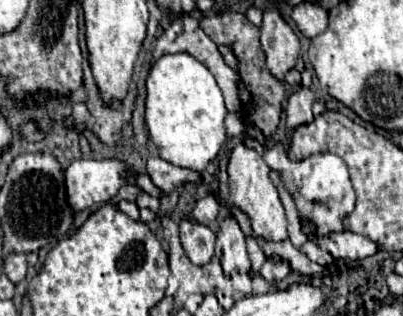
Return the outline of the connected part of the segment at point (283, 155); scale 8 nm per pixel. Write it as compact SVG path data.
M275 144L273 148L265 148L263 160L269 164L269 168L281 172L285 188L291 192L295 206L301 212L301 218L315 222L319 234L345 230L343 218L355 208L355 190L349 180L347 164L339 156L323 152L309 156L303 162L291 162L285 148L281 144Z

